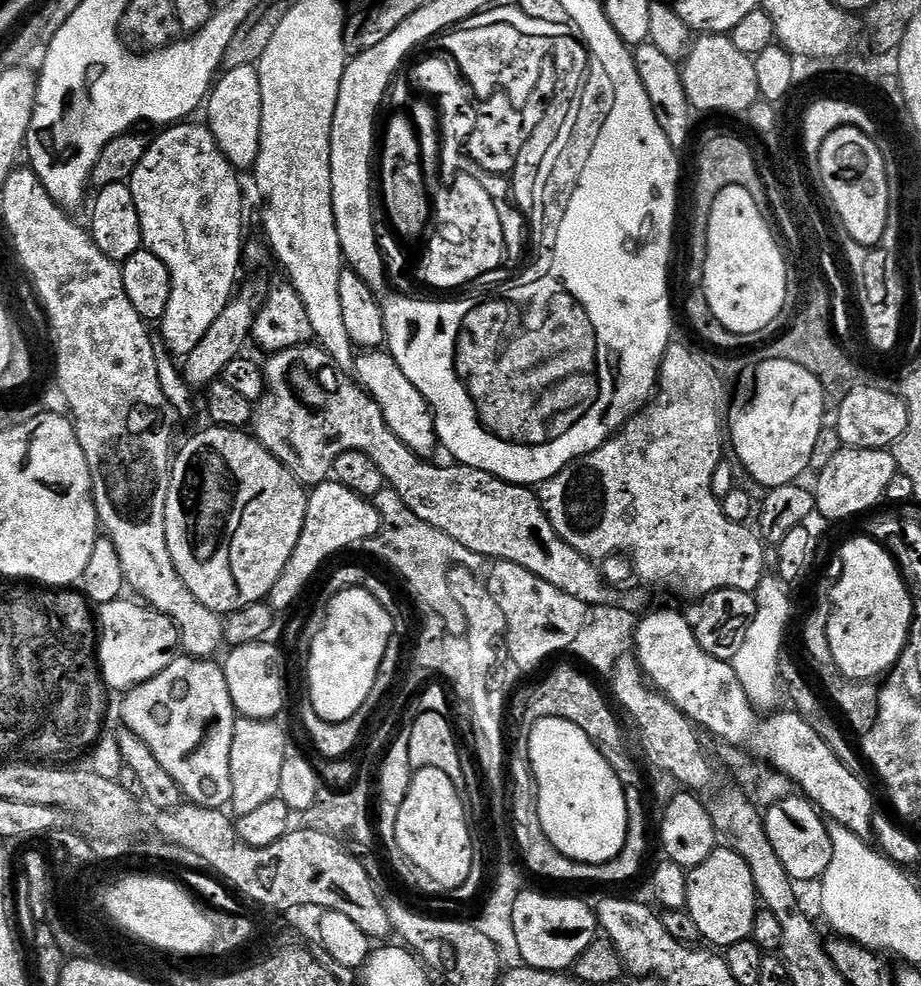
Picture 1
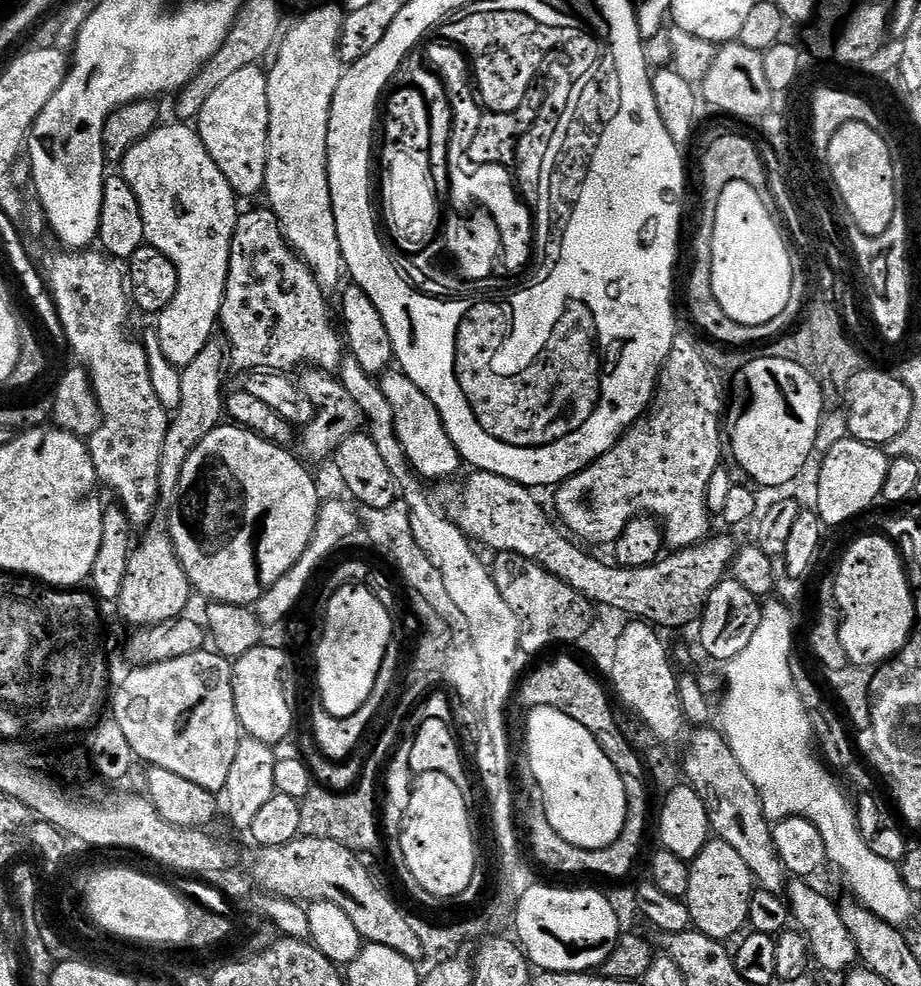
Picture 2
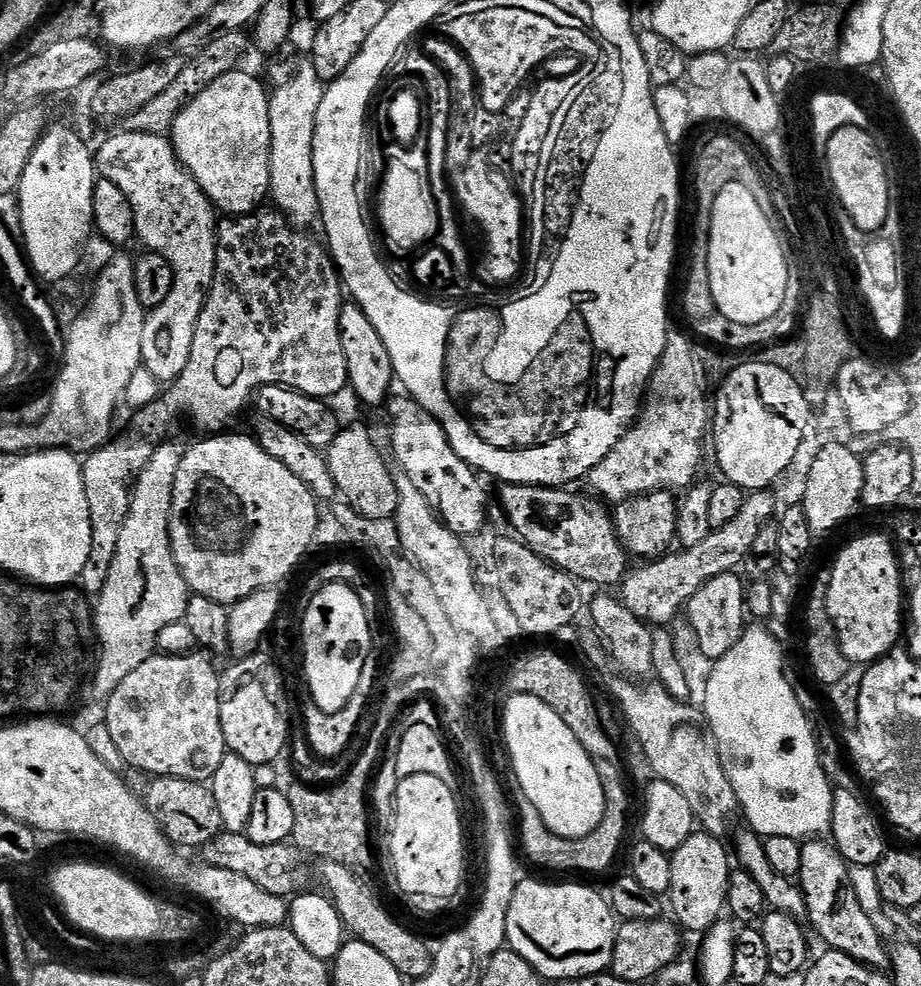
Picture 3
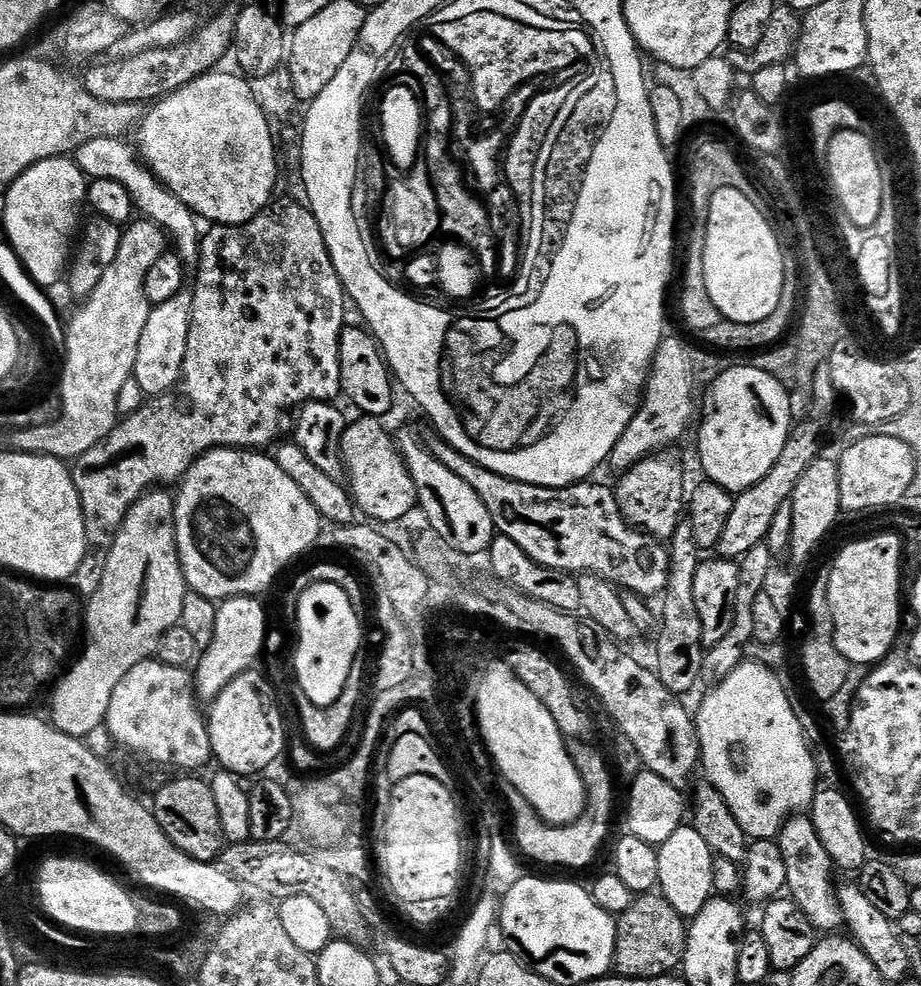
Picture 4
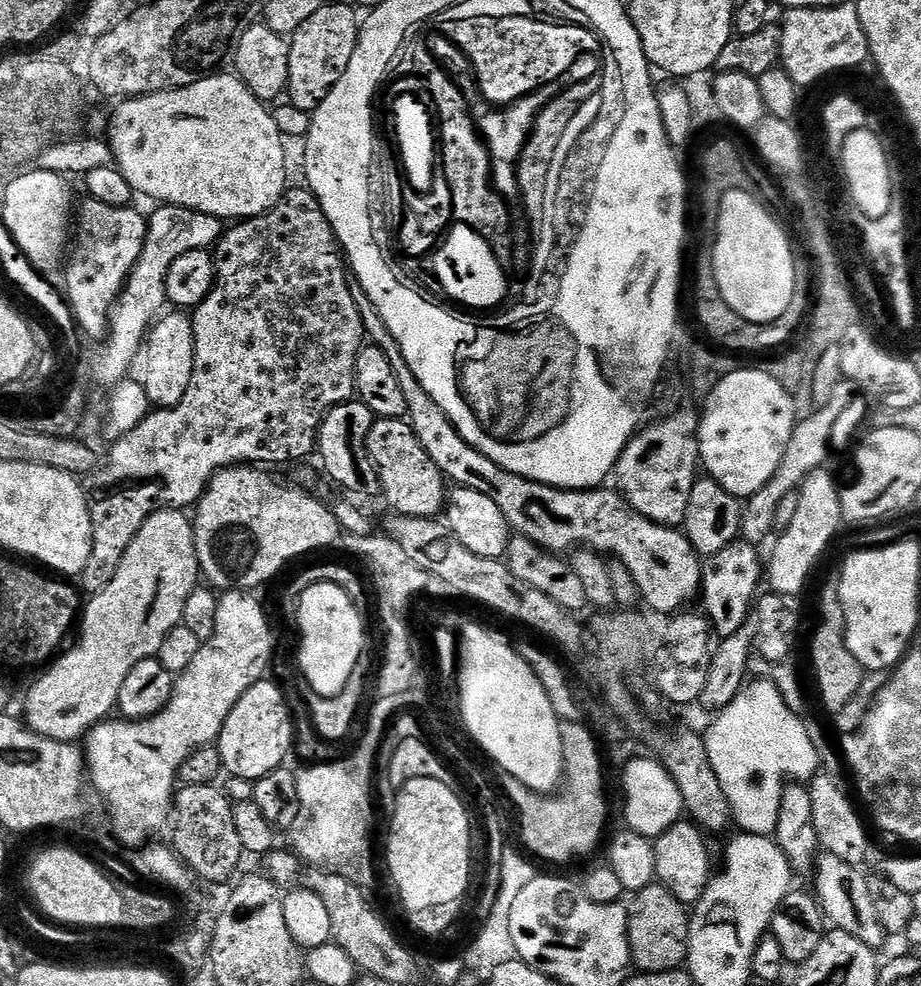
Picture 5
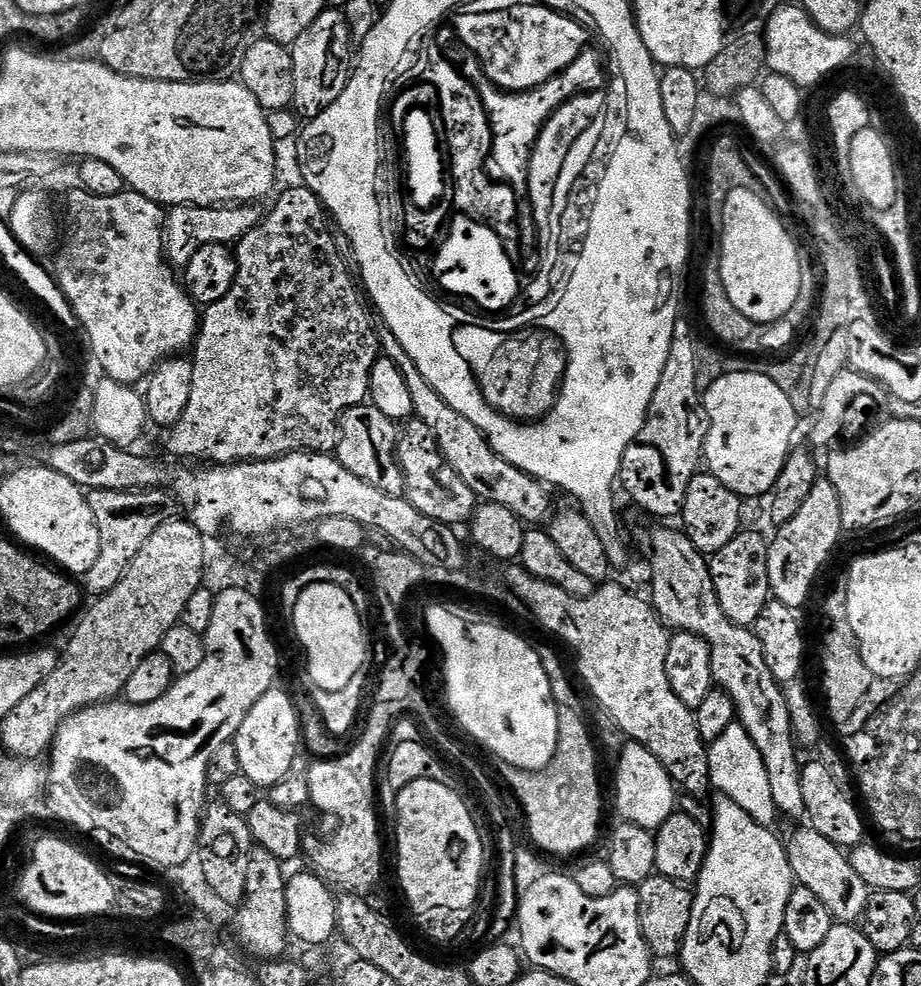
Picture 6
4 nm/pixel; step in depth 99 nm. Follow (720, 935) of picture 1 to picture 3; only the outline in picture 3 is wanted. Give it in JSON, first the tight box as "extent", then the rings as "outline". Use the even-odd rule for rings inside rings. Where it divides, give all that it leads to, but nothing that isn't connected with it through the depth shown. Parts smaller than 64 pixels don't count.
{"extent":[671,830,733,933],"outline":[[[703,830],[693,831],[682,846],[671,853],[672,861],[672,908],[676,911],[674,920],[681,929],[707,933],[725,915],[727,905],[728,879],[733,869],[728,866],[730,852],[724,849],[725,841],[719,836],[710,836]]]}

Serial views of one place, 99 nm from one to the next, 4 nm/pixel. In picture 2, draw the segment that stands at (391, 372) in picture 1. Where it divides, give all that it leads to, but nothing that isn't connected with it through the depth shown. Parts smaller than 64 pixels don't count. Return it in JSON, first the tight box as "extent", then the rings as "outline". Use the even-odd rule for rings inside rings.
{"extent":[378,378,461,480],"outline":[[[407,378],[401,379],[400,392],[385,393],[381,390],[378,396],[385,396],[385,400],[391,406],[392,431],[417,477],[442,480],[461,468],[459,452],[453,446],[448,432],[441,423],[436,407],[417,391]]]}

